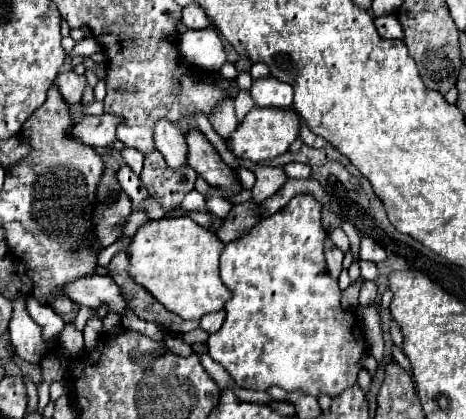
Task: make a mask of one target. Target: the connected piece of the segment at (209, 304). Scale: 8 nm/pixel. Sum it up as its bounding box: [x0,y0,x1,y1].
[128,215,232,319]

